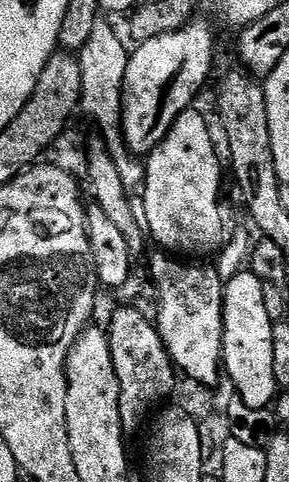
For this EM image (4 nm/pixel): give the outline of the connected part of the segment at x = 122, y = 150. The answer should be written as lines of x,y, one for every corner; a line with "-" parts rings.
100,19
86,41
86,45
78,53
81,63
81,110
90,113
90,117
102,128
104,138
114,159
114,165
122,182
128,187
138,187
145,182
146,166
135,154
131,153
124,144
122,128
122,88
124,75
128,71
131,50
126,49
124,42
118,38
118,33
106,22

